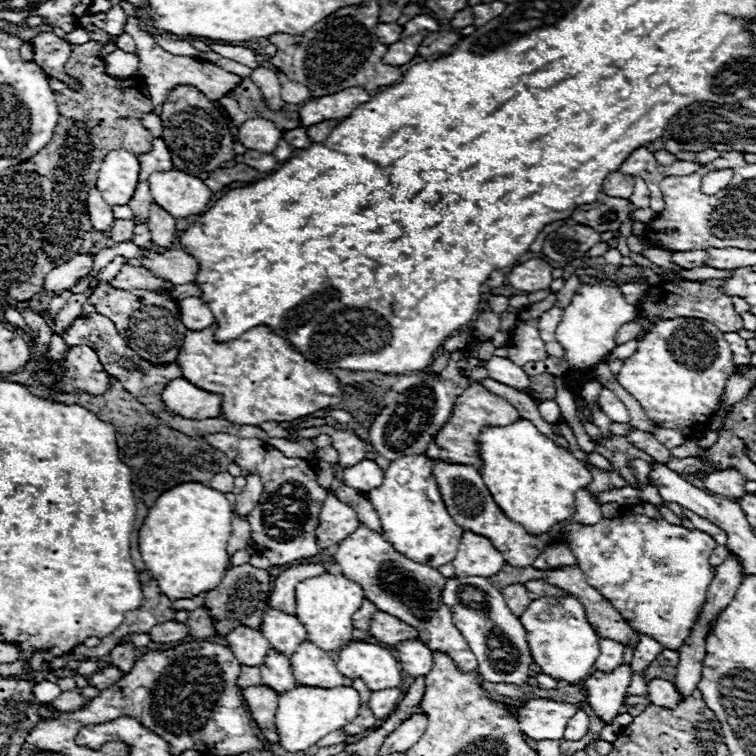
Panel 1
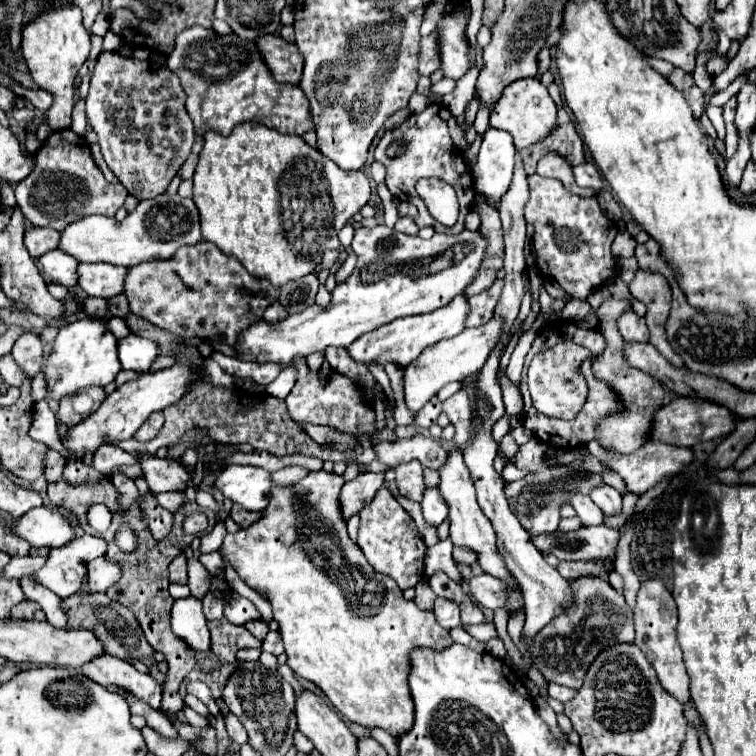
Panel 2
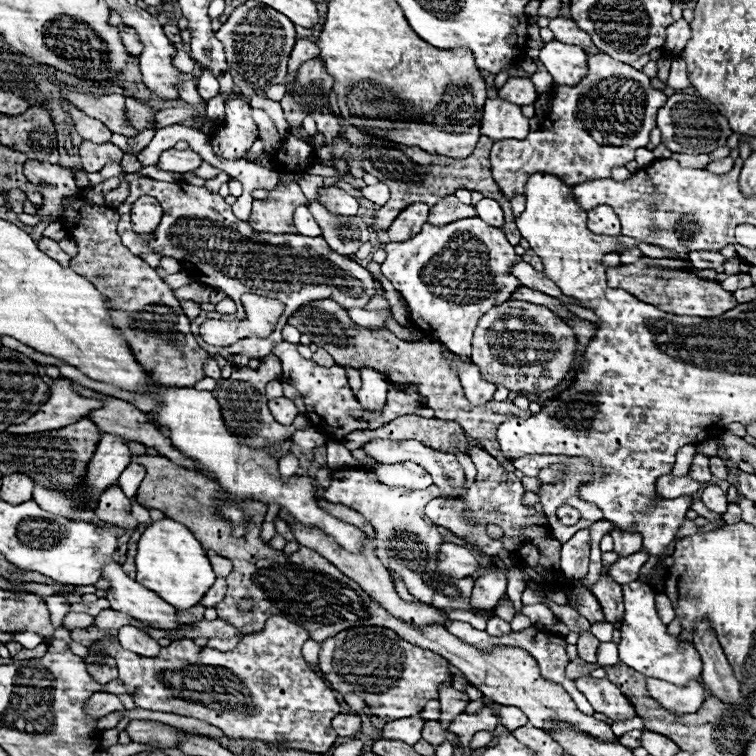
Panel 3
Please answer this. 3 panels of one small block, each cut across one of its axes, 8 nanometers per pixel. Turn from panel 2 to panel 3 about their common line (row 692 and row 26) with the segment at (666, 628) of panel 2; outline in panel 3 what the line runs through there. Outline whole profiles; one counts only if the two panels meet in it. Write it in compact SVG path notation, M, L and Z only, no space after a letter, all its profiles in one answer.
M676 20L676 22L670 26L670 30L668 30L668 40L666 40L664 48L662 48L664 56L672 56L672 54L676 54L676 52L682 52L688 38L690 38L690 26L688 26L688 22Z

